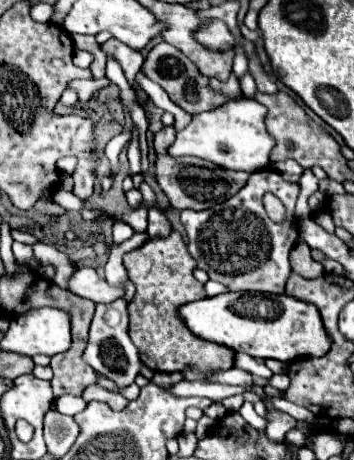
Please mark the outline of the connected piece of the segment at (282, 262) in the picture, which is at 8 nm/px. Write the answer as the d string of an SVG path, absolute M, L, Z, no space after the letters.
M276 168L252 172L248 184L220 206L196 212L184 210L182 224L188 234L188 252L198 262L198 268L208 272L210 280L224 284L228 290L250 290L284 294L286 280L292 272L289 255L298 240L298 226L294 216L284 224L274 224L262 206L264 192L276 194L288 212L294 212L300 184L292 184L282 178Z

